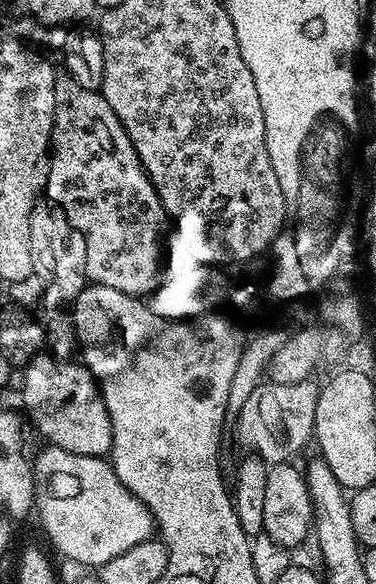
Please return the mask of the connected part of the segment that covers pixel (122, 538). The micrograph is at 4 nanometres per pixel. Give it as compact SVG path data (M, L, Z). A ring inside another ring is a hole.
M52 444L45 446L42 454L33 458L34 463L34 504L36 517L42 520L42 529L48 540L54 544L58 553L63 553L70 561L78 565L94 565L101 567L108 559L116 559L116 555L124 555L124 551L132 551L140 543L151 540L155 536L154 516L150 513L124 483L116 475L114 466L109 460L101 457L85 457L72 455Z

